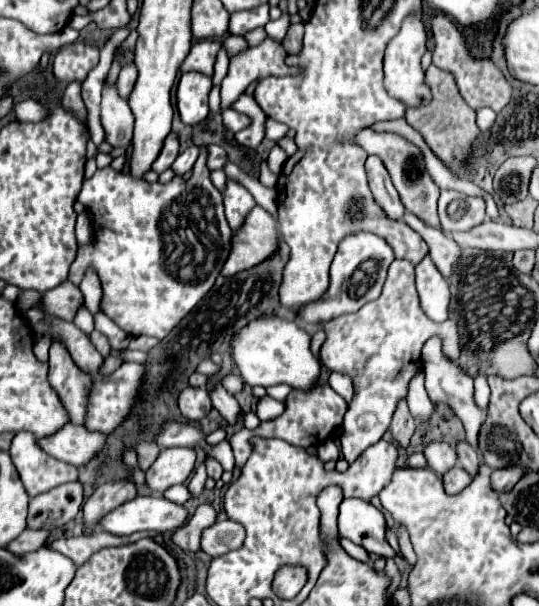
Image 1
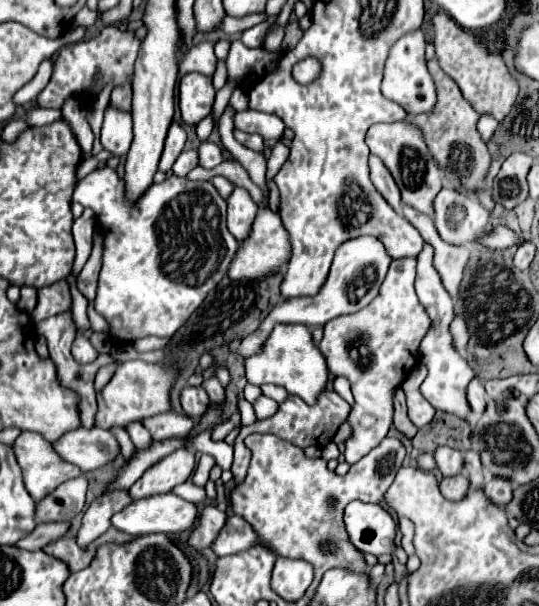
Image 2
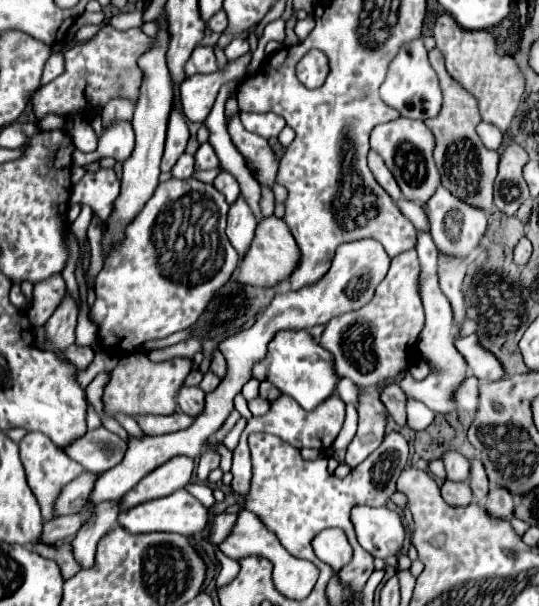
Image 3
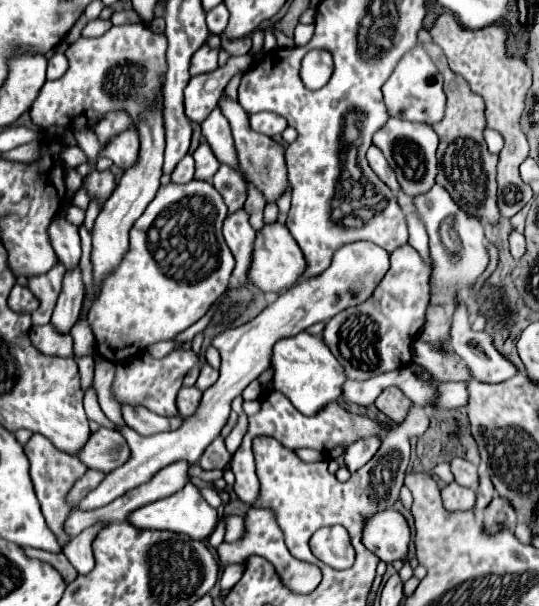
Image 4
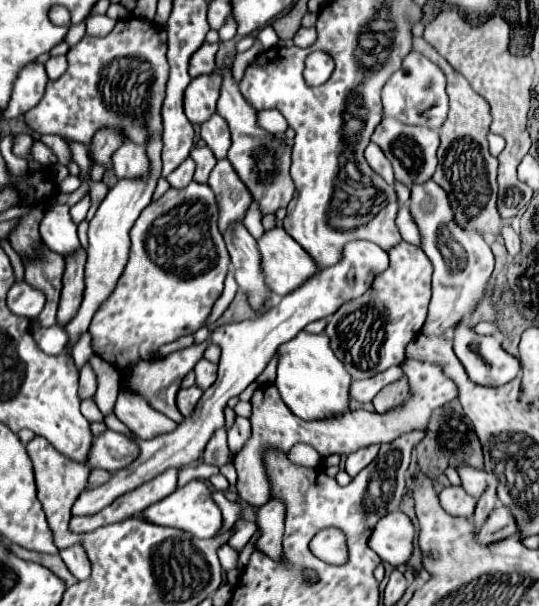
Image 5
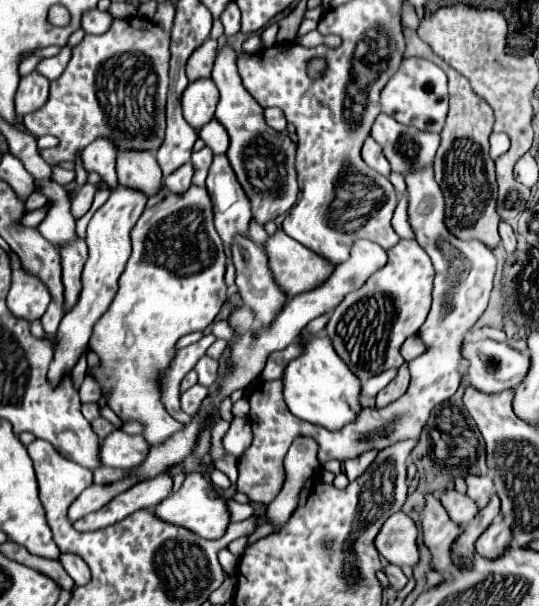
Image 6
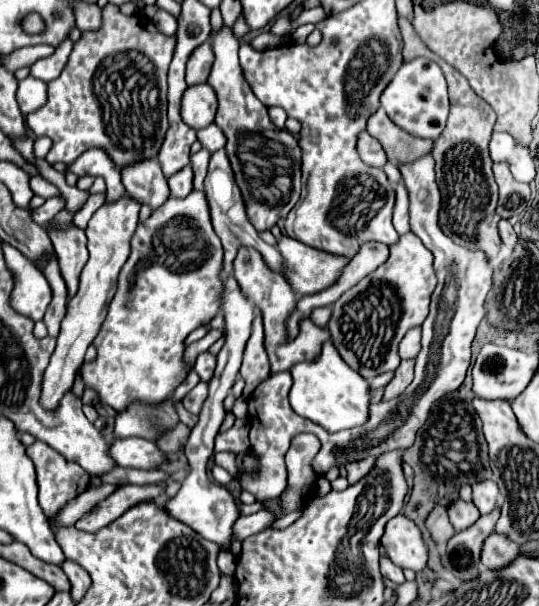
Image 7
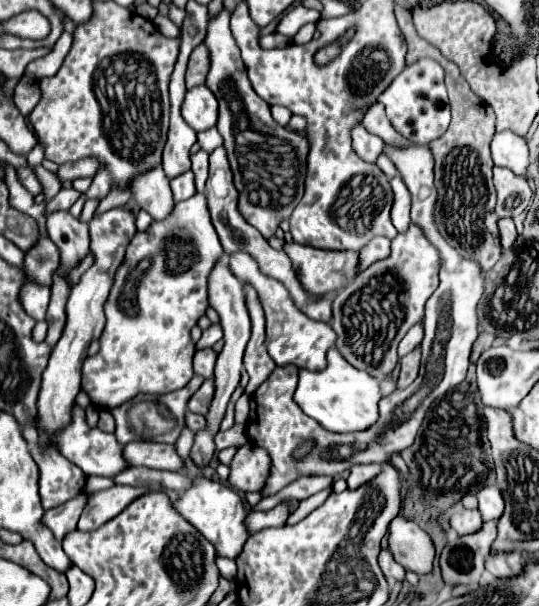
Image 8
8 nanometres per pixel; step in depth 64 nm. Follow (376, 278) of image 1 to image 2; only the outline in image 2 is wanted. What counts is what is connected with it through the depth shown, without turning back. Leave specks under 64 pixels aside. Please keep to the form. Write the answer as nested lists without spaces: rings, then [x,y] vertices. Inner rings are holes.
[[[360,236],[360,238],[352,238],[346,240],[338,246],[330,274],[326,284],[322,286],[322,290],[314,296],[314,298],[290,298],[290,300],[282,300],[282,304],[278,304],[268,318],[260,324],[260,328],[252,334],[248,334],[236,348],[236,354],[240,358],[246,358],[246,354],[254,354],[254,350],[258,350],[258,346],[262,346],[262,338],[266,338],[266,334],[270,334],[270,326],[274,326],[274,322],[286,322],[286,324],[304,324],[304,326],[324,326],[328,320],[344,316],[344,314],[354,314],[358,310],[362,310],[364,306],[368,306],[380,292],[380,284],[386,276],[386,270],[390,266],[392,258],[388,256],[384,244],[374,238],[374,236]]]

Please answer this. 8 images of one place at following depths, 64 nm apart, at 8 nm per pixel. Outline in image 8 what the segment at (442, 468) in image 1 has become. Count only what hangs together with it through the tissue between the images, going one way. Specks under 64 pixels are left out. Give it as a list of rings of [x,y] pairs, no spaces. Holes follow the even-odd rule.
[[[480,486],[476,498],[482,520],[490,520],[490,518],[498,520],[502,516],[502,494],[496,486]]]

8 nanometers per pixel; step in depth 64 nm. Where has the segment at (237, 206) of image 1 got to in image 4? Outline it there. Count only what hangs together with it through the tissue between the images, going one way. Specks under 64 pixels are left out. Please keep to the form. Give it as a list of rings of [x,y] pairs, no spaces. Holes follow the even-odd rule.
[[[244,208],[232,212],[226,218],[224,238],[226,238],[226,244],[230,246],[230,250],[236,258],[236,268],[234,268],[232,276],[236,276],[240,280],[240,284],[248,284],[246,282],[246,270],[250,268],[250,254],[252,254],[256,232],[250,226],[248,212]]]

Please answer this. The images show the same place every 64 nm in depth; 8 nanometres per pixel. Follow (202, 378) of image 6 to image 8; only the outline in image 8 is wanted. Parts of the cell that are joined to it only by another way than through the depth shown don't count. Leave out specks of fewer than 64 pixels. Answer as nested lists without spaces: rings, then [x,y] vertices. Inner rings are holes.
[[[212,348],[198,350],[194,354],[194,372],[200,374],[202,378],[212,378],[214,364],[216,364],[216,352]]]

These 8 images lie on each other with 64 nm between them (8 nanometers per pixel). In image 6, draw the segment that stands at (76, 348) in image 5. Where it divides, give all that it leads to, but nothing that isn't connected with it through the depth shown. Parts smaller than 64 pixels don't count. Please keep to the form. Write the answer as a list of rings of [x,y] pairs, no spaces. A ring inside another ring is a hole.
[[[86,352],[80,356],[80,360],[76,362],[76,366],[72,368],[72,378],[74,378],[74,384],[76,384],[76,388],[82,384],[82,378],[84,378],[84,374],[86,374],[86,370],[88,370],[88,366],[86,366]]]

